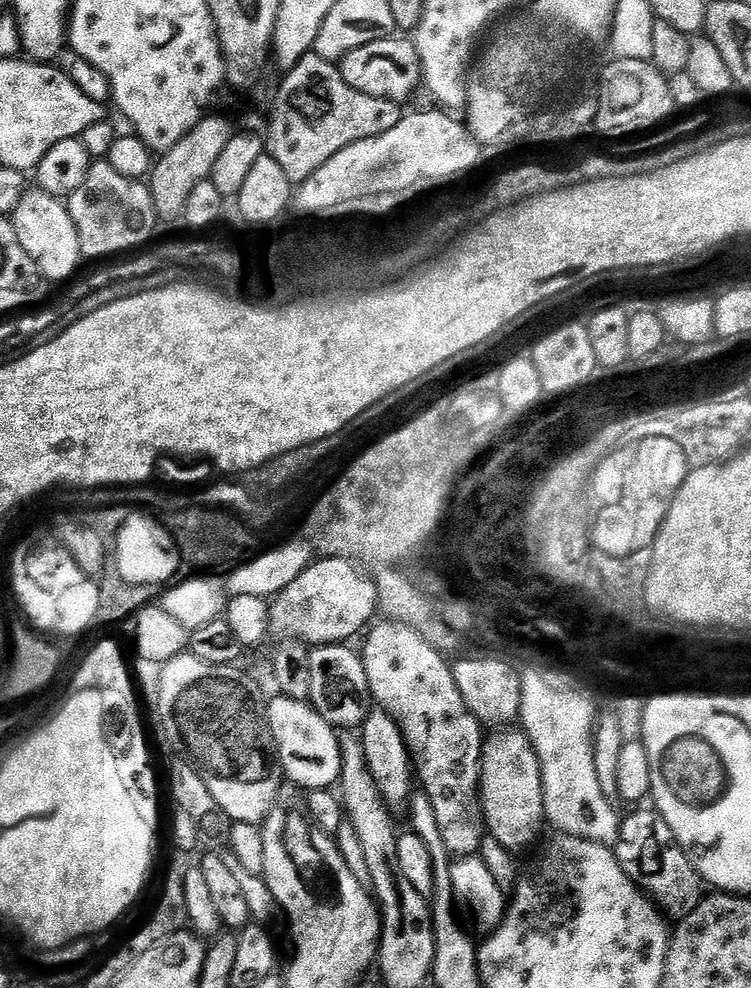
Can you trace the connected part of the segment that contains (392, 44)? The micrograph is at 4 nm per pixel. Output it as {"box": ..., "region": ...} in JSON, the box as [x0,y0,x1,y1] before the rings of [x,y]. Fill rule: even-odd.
{"box":[338,39,422,105],"region":[[[411,39],[375,40],[366,42],[366,46],[358,46],[358,50],[350,50],[338,62],[338,67],[346,86],[358,90],[358,94],[370,94],[370,98],[382,98],[395,104],[403,105],[419,89],[422,84],[420,75],[420,59],[418,50]]]}

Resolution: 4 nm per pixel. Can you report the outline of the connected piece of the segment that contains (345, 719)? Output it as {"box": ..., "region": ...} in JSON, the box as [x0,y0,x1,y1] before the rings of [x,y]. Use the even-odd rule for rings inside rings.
{"box":[310,643,373,730],"region":[[[347,643],[321,644],[311,649],[310,703],[337,730],[356,730],[373,711],[372,691],[366,678],[364,657]]]}

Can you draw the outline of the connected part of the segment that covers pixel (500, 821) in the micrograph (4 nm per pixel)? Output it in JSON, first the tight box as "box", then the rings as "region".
{"box":[480,730,546,850],"region":[[[500,730],[497,736],[489,735],[484,741],[484,751],[480,754],[480,807],[484,809],[484,823],[487,835],[492,836],[509,850],[528,848],[546,828],[544,814],[544,787],[538,754],[523,731]]]}

